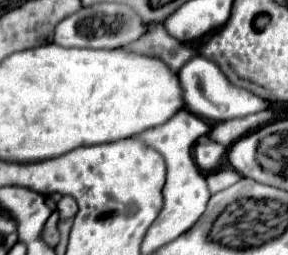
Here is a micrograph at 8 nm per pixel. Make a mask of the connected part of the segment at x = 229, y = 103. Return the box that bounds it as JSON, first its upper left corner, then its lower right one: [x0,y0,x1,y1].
[181,57,261,121]

